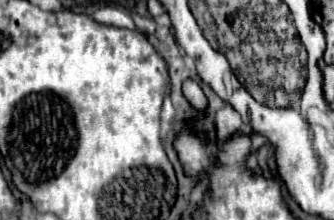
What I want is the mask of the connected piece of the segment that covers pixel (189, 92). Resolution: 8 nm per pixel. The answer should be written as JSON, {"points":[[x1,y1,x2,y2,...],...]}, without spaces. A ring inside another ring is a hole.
{"points":[[186,79,182,89,184,89,184,97,186,97,196,109,204,109,204,107,206,107,206,97,204,97,204,93,202,93,202,89,200,89,200,85,198,85,196,81]]}

